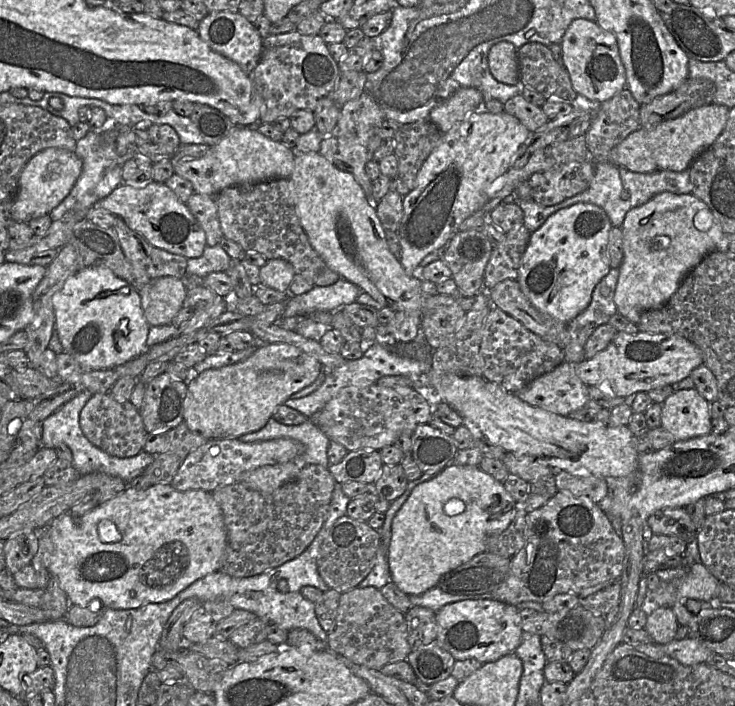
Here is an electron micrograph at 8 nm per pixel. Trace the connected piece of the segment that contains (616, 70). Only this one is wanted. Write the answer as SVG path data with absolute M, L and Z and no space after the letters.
M574 19L564 33L560 46L562 64L578 94L602 103L626 87L626 70L620 57L617 38L612 32L602 29L596 21Z

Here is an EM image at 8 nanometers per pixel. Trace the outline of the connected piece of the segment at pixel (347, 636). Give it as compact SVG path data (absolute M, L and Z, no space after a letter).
M357 587L341 593L335 626L328 634L326 643L334 653L375 670L404 661L411 652L405 614L393 607L374 587Z

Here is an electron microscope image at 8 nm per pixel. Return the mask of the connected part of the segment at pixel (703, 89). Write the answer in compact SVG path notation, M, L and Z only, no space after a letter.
M687 78L675 90L640 104L641 127L651 129L687 111L713 103L715 84L706 78Z

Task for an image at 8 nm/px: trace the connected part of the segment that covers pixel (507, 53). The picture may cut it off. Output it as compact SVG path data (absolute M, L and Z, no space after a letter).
M502 41L493 45L488 53L488 66L497 81L509 85L519 82L517 48L512 43Z

